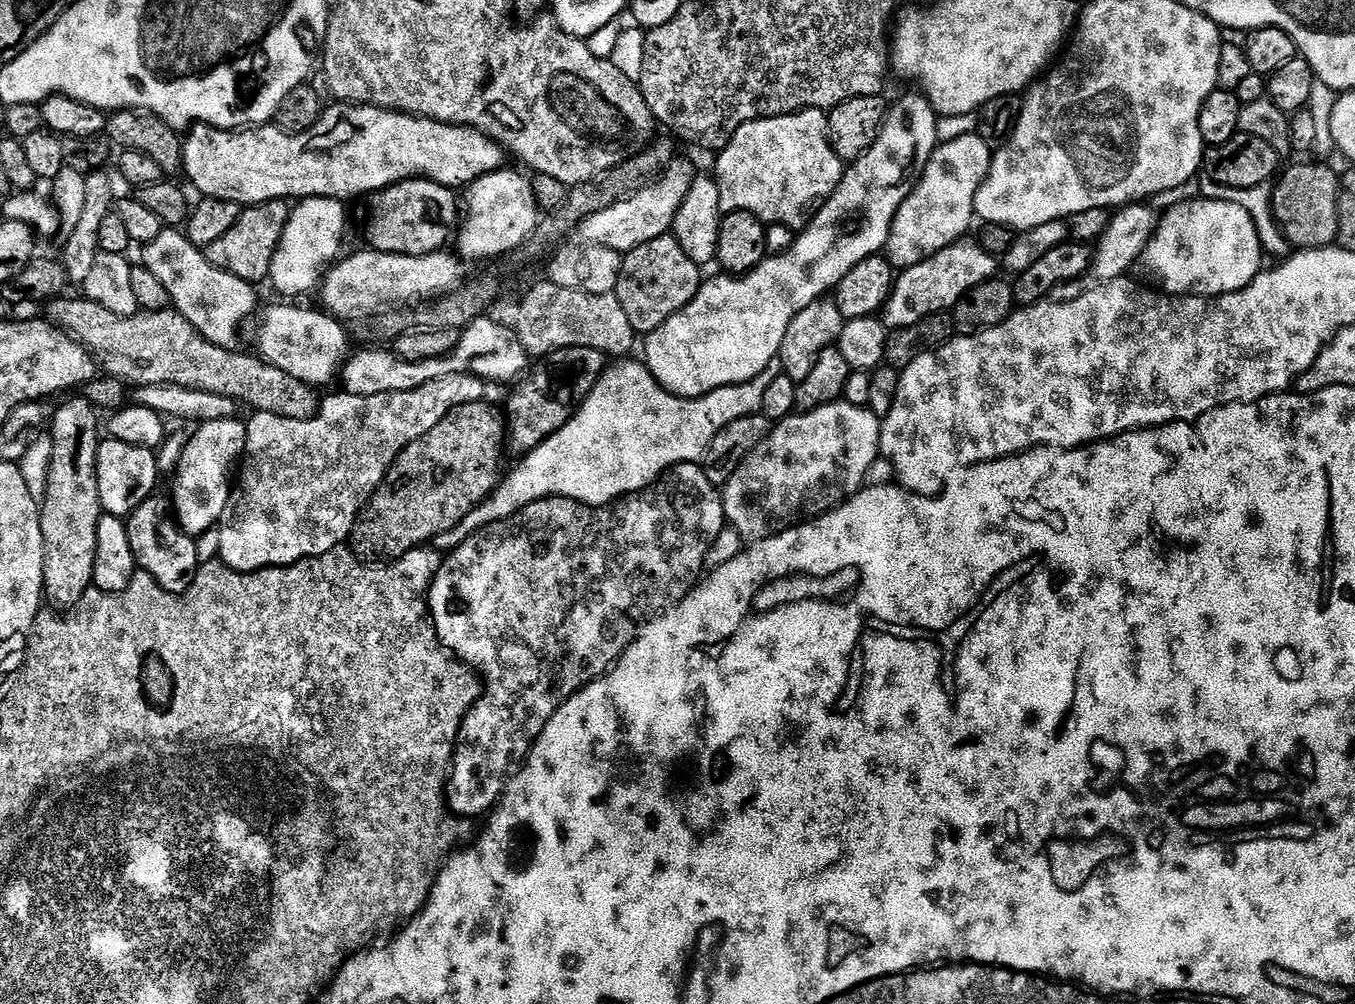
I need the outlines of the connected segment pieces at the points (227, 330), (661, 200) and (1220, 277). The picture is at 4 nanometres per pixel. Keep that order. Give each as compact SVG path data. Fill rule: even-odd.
M161 229L158 238L146 244L141 252L141 265L164 286L171 307L182 314L198 333L223 348L236 350L241 347L236 335L244 319L256 308L256 292L252 289L255 287L249 281L213 265L207 255L177 229Z
M679 158L673 159L656 180L646 185L641 192L635 192L627 200L614 202L614 206L586 218L586 222L579 226L578 236L581 236L584 244L596 244L609 253L620 252L619 254L630 253L654 238L667 236L672 232L672 224L693 179L691 166Z
M1195 198L1176 204L1164 217L1159 217L1155 231L1144 249L1142 265L1152 280L1157 280L1159 291L1169 296L1225 296L1246 287L1262 271L1262 247L1250 214L1230 201Z

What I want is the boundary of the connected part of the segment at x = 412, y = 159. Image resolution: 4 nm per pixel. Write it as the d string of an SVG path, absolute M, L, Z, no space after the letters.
M337 103L334 107L325 107L319 116L319 120L309 129L308 132L289 135L276 126L253 126L247 130L221 130L211 128L209 124L196 124L187 133L186 139L182 144L182 165L184 172L188 175L188 180L200 191L201 197L212 197L216 200L225 200L241 206L255 206L267 204L269 200L287 201L288 196L295 198L307 198L309 196L328 196L332 200L348 202L351 196L367 197L373 192L381 192L391 184L397 184L400 180L411 180L413 178L423 178L432 180L436 184L441 184L444 188L453 190L467 189L468 185L473 184L478 178L489 176L491 172L501 171L505 167L505 149L501 148L495 140L490 139L487 134L480 132L476 128L465 128L463 124L444 124L440 120L430 120L426 116L413 116L405 112L393 112L377 107L363 107L355 104Z

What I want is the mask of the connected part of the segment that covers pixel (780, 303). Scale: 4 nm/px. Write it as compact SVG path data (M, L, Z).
M908 96L893 108L891 105L876 141L863 156L847 165L848 173L839 177L834 194L808 221L789 252L781 256L769 255L757 268L739 278L720 274L717 280L705 279L698 294L683 310L675 312L662 327L647 333L643 363L661 388L673 396L697 400L715 388L750 383L777 359L786 330L794 317L806 310L806 306L831 293L859 263L877 255L887 245L888 235L892 233L892 220L908 196L909 185L913 183L917 171L916 151L920 148L920 135L928 128L927 116L932 115L932 107L923 98L915 100Z

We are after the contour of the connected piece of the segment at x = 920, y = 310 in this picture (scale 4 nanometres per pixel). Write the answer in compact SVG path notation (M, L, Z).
M968 238L957 240L921 264L903 269L895 277L888 300L882 307L882 323L886 329L914 326L923 320L939 317L952 309L974 286L985 284L997 275L997 257L991 256L979 243L972 241L971 244L970 241Z

